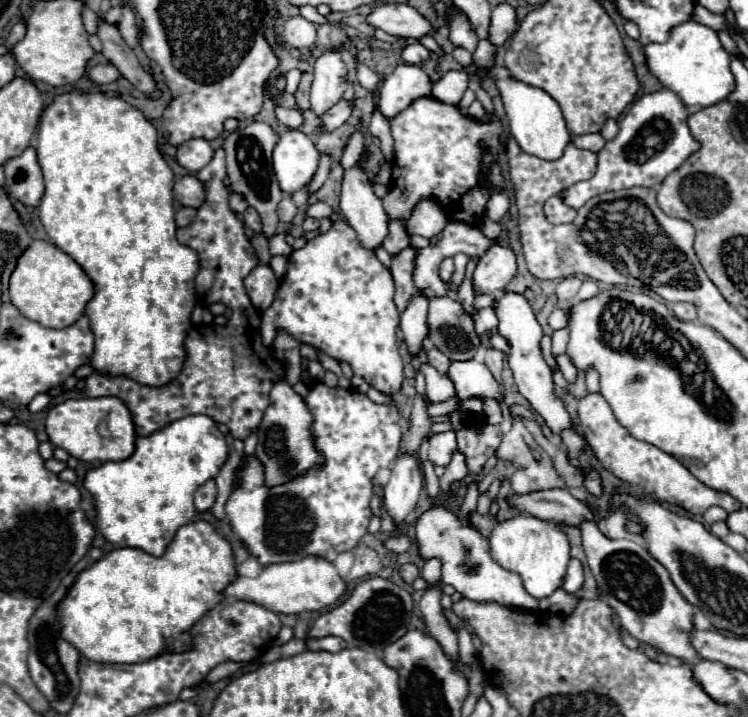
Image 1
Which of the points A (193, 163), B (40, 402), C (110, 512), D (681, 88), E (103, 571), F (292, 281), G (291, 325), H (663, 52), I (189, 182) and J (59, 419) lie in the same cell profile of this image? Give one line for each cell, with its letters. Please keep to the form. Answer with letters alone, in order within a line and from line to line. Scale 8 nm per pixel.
A
B
C
D H
E
F G
I
J

